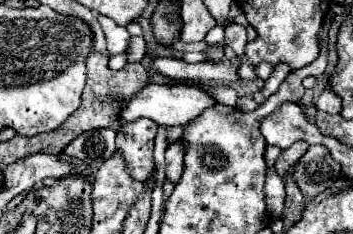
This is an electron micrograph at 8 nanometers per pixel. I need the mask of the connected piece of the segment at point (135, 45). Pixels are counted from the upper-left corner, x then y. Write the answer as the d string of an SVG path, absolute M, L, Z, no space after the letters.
M131 38L127 52L129 52L129 62L141 62L145 56L145 40L143 38Z

